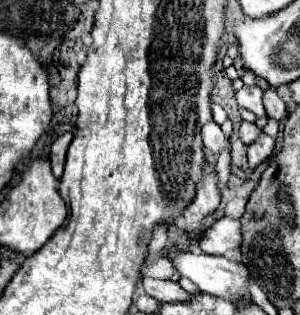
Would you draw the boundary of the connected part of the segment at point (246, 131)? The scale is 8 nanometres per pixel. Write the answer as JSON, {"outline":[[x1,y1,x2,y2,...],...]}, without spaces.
{"outline":[[243,121,241,127,239,127,239,137,241,137,241,141,243,141,245,145,253,143,253,141,257,139,259,133,261,133,261,129,259,129,255,123,247,123,247,121]]}

